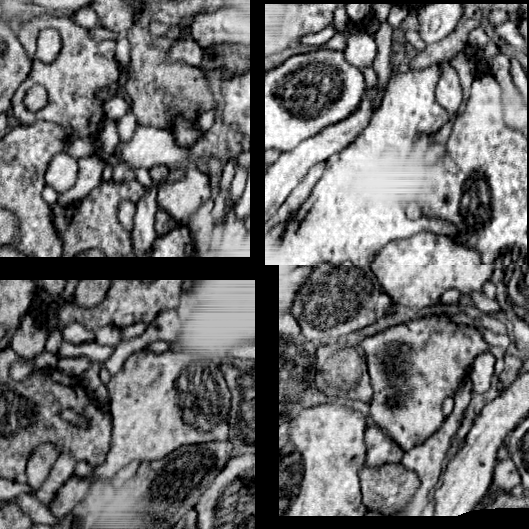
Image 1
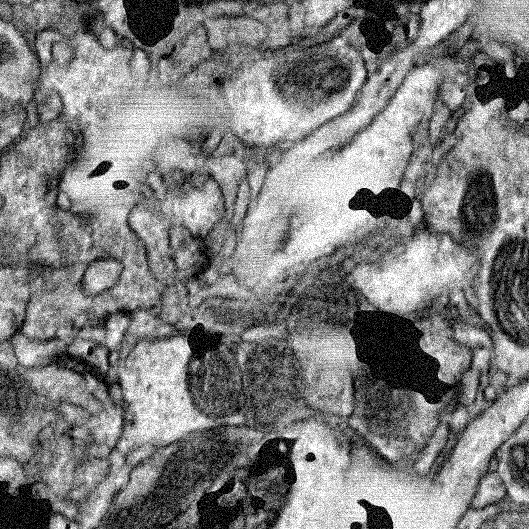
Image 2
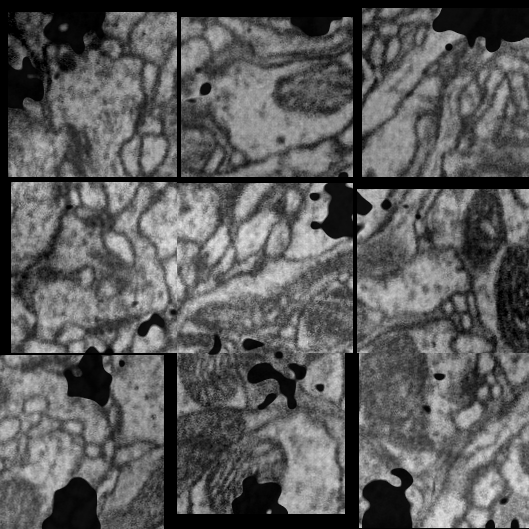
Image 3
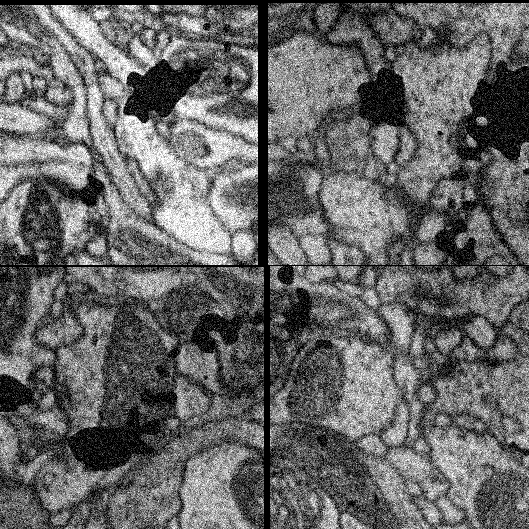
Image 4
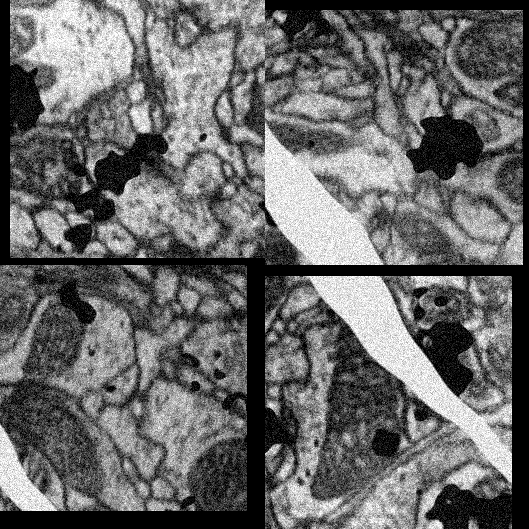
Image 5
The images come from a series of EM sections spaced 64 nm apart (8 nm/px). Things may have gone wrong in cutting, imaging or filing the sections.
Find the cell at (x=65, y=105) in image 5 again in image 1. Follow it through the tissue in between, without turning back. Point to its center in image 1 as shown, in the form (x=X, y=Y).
(x=330, y=89)

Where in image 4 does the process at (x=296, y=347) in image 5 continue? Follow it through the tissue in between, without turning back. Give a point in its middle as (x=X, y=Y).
(x=62, y=332)

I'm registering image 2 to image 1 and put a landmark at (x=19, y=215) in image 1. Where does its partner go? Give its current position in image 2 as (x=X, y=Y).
(x=34, y=223)

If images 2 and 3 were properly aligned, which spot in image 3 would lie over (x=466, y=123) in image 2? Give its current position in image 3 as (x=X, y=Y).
(x=475, y=131)

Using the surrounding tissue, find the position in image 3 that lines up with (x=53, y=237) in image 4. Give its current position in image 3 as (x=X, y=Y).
(x=472, y=245)

